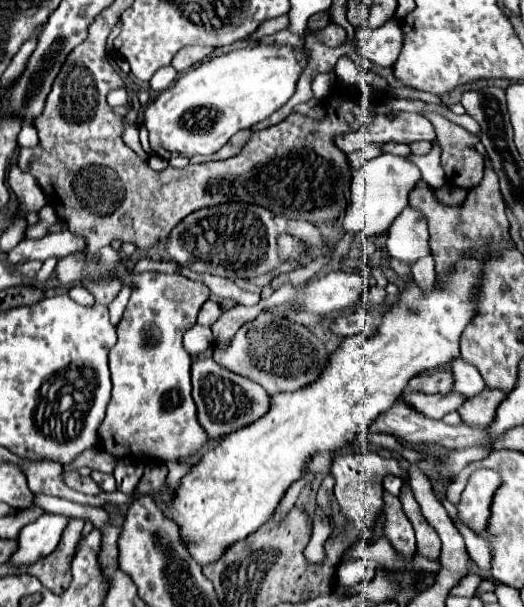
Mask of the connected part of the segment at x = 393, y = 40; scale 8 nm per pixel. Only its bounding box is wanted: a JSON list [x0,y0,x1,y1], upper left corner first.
[353,19,403,67]

